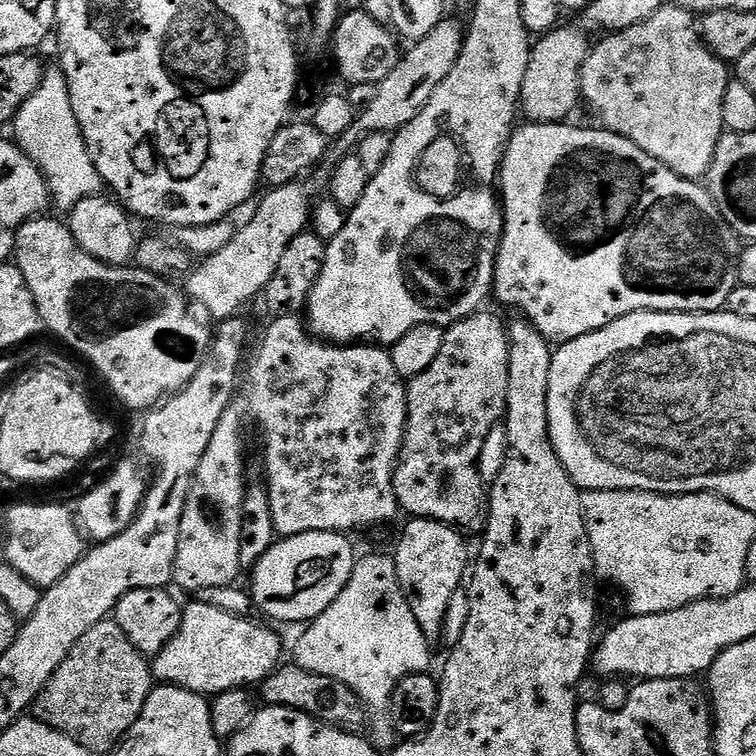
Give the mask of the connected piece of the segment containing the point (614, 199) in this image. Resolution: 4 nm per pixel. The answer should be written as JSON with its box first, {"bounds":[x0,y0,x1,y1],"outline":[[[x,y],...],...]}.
{"bounds":[492,122,742,342],"outline":[[[524,122],[524,125],[522,124],[513,131],[511,138],[508,140],[508,145],[504,151],[504,160],[500,163],[500,171],[498,173],[498,192],[502,197],[502,235],[498,240],[496,276],[492,279],[492,287],[494,289],[494,296],[497,296],[506,307],[517,308],[520,311],[517,313],[527,320],[528,323],[533,324],[544,335],[545,340],[549,342],[563,342],[565,340],[573,340],[574,338],[582,338],[594,330],[602,330],[610,322],[614,322],[623,316],[628,316],[632,312],[718,312],[727,305],[730,294],[735,290],[737,284],[740,283],[742,241],[740,235],[730,226],[730,222],[726,222],[726,218],[722,218],[722,210],[718,210],[714,198],[708,193],[707,187],[703,183],[687,180],[684,176],[674,174],[674,170],[670,170],[662,162],[658,162],[658,158],[646,154],[646,150],[642,150],[625,136],[607,131],[600,126],[595,126],[596,128],[575,128],[572,122],[561,122],[559,124]]]}

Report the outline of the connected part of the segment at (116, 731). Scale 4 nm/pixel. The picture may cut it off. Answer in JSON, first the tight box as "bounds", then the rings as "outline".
{"bounds":[34,618,153,754],"outline":[[[109,618],[78,638],[74,650],[66,654],[66,662],[54,670],[50,682],[38,694],[34,716],[78,742],[89,754],[108,754],[138,722],[153,687],[149,657],[143,656],[126,638],[122,626]]]}

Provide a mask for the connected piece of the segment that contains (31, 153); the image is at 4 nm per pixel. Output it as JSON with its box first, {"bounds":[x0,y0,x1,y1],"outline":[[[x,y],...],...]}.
{"bounds":[14,66,102,210],"outline":[[[58,66],[45,67],[40,88],[26,98],[14,121],[17,136],[15,143],[31,158],[48,183],[51,203],[63,210],[71,210],[82,198],[101,195],[102,181],[88,153],[78,118],[74,118],[74,106],[70,106],[68,83],[64,71]]]}

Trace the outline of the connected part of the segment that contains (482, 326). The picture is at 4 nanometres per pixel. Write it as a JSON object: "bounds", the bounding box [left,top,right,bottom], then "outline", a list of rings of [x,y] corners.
{"bounds":[394,310,510,533],"outline":[[[481,310],[479,312],[474,312],[472,315],[462,318],[456,324],[447,325],[444,337],[442,338],[442,350],[438,350],[438,358],[434,358],[434,363],[431,364],[426,370],[422,370],[422,374],[411,377],[407,381],[406,387],[408,390],[408,417],[406,418],[406,430],[404,431],[404,445],[400,448],[400,456],[396,459],[396,469],[394,470],[394,494],[396,495],[396,500],[400,504],[400,512],[406,514],[409,517],[415,518],[417,520],[437,520],[443,524],[451,524],[453,528],[457,530],[465,530],[464,528],[469,528],[470,531],[479,533],[483,529],[486,523],[486,485],[484,479],[478,474],[478,454],[482,454],[482,446],[486,443],[486,437],[490,435],[490,430],[494,430],[494,426],[501,423],[505,419],[508,403],[506,402],[506,394],[508,393],[508,387],[510,386],[510,346],[508,345],[508,329],[506,327],[505,321],[500,321],[498,317],[492,312],[487,312],[487,310]]]}

